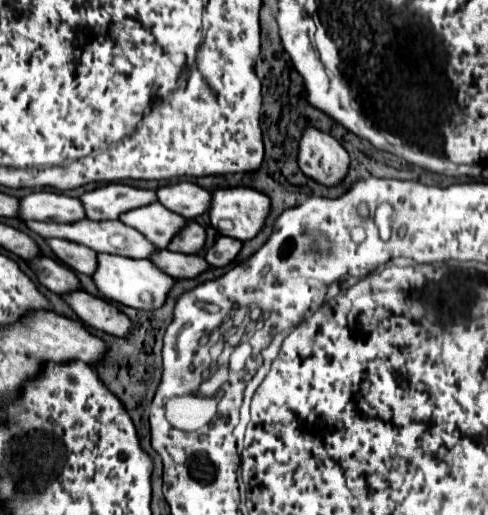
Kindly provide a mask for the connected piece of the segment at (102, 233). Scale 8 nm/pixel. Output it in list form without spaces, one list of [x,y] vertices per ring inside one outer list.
[[[27,220],[25,222],[33,232],[37,232],[43,238],[63,238],[75,244],[83,244],[93,248],[95,252],[105,252],[105,254],[117,254],[117,256],[127,256],[127,258],[151,258],[159,248],[151,244],[139,230],[119,222],[119,220],[79,220],[75,224],[59,224],[59,222],[37,222],[37,220]]]

